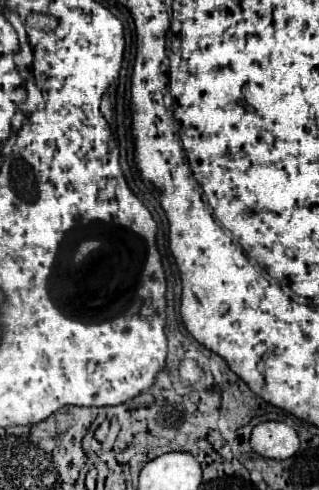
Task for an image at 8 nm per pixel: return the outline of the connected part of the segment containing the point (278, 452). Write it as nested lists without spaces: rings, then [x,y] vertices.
[[[265,421],[251,431],[251,447],[261,457],[285,460],[297,453],[299,437],[297,431],[284,422]]]

